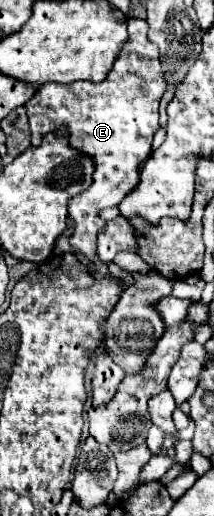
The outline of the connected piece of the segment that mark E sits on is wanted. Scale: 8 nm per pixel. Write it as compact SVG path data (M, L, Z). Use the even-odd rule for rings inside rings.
M129 17L127 29L129 37L103 83L77 81L71 85L41 85L25 103L33 145L41 143L49 131L67 127L69 145L95 163L91 187L69 199L69 219L73 221L69 243L91 261L97 255L97 235L105 229L99 211L105 207L119 207L119 203L139 185L139 165L151 153L153 135L159 129L159 99L165 93L159 51L147 41L145 19Z

